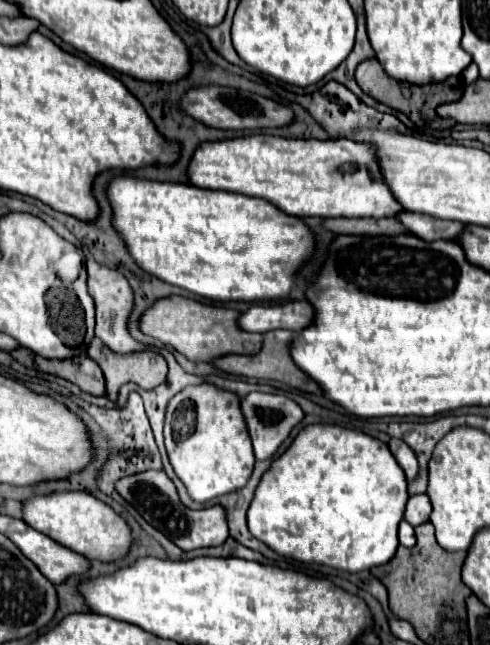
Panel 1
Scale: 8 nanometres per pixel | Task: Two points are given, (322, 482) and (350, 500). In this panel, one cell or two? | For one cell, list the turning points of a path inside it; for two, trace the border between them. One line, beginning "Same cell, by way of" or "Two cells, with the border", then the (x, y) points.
Same cell, by way of (336, 489), (342, 499)

